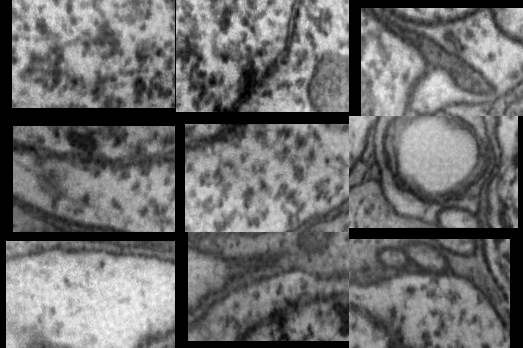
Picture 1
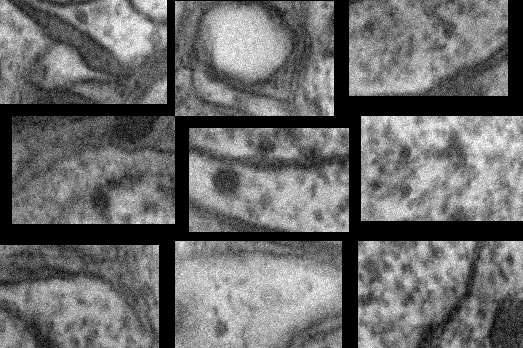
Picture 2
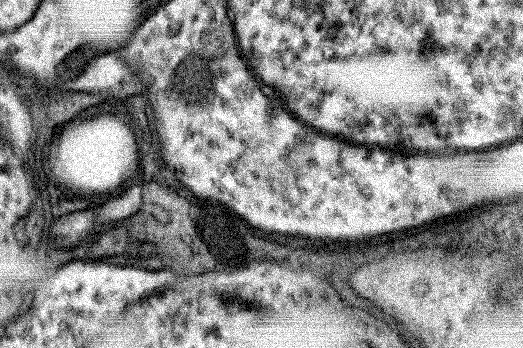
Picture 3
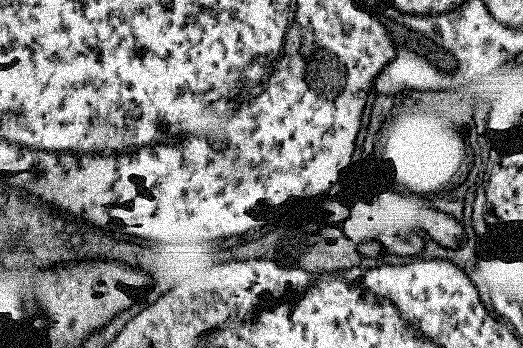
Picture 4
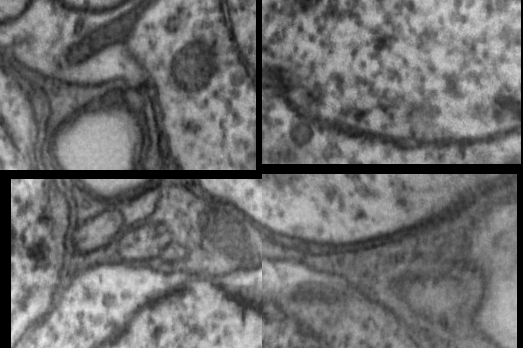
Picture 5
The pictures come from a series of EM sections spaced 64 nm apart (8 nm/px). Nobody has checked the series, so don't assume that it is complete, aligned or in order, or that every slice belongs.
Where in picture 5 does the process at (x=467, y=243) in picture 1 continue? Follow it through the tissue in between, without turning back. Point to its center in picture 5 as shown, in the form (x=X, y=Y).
(x=97, y=234)

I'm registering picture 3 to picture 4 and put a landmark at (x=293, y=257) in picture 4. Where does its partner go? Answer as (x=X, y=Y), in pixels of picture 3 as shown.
(x=229, y=257)

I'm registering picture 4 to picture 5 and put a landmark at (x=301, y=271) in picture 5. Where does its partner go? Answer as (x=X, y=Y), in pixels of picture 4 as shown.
(x=214, y=272)

